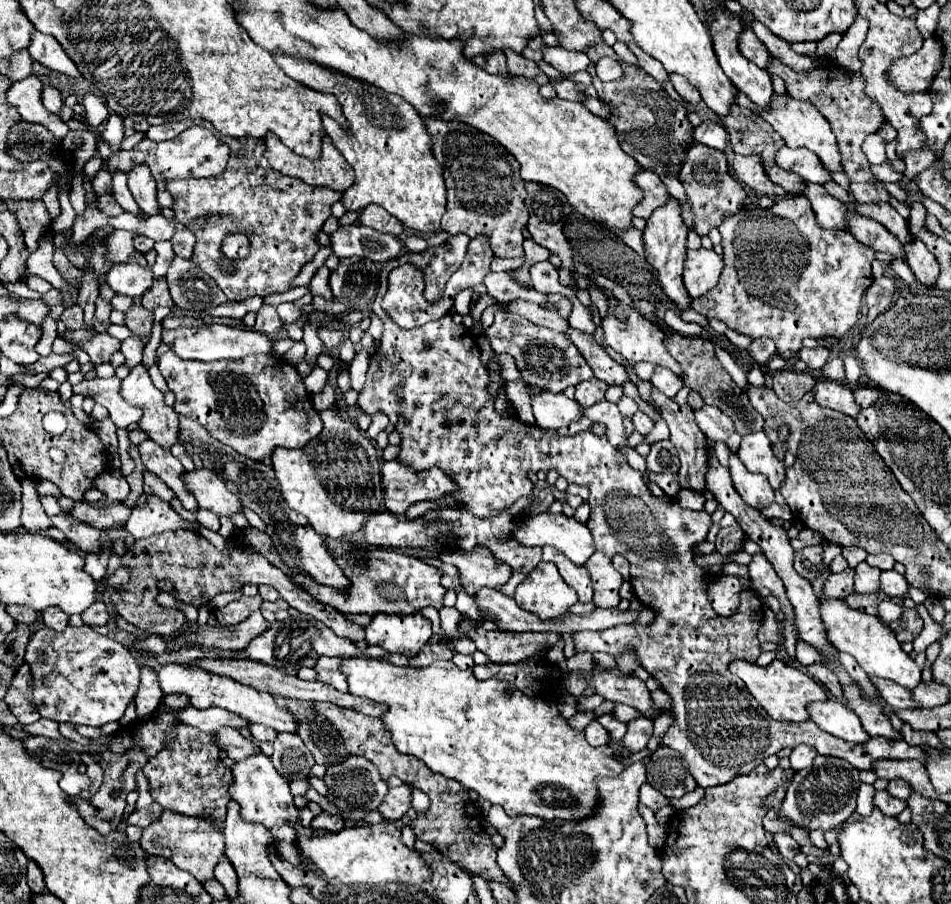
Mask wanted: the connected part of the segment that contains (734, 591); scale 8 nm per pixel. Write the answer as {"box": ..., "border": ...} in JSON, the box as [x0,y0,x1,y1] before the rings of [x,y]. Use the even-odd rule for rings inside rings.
{"box":[707,575,751,617],"border":[[[721,575],[713,577],[707,583],[707,597],[711,601],[711,607],[723,615],[729,617],[737,611],[739,607],[739,593],[751,589],[751,581],[743,577],[733,577],[733,575]]]}

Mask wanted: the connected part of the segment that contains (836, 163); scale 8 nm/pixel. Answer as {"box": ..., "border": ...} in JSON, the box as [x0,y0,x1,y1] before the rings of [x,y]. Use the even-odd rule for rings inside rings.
{"box":[737,93,843,173],"border":[[[737,93],[737,105],[739,105],[739,107],[747,107],[747,109],[751,109],[753,113],[761,115],[761,117],[785,139],[787,147],[805,147],[805,149],[813,151],[813,153],[821,159],[821,163],[823,163],[831,173],[843,171],[843,169],[841,169],[841,161],[839,161],[839,149],[837,149],[837,145],[835,145],[835,135],[831,133],[831,127],[827,125],[827,119],[825,119],[809,101],[793,99],[793,97],[789,97],[789,93],[785,93],[785,95],[773,93],[769,107],[767,107],[767,109],[761,109],[761,107],[757,107],[753,101],[749,101],[747,95]]]}

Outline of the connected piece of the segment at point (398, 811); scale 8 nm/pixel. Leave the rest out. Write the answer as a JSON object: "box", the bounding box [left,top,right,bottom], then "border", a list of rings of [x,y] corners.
{"box":[379,783,411,821],"border":[[[405,783],[399,787],[389,789],[387,797],[383,799],[383,803],[379,805],[379,813],[387,819],[387,821],[399,821],[407,809],[411,807],[411,787],[407,787]]]}

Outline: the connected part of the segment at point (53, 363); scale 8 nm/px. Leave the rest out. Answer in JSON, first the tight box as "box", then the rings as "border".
{"box":[21,353,71,375],"border":[[[51,353],[49,357],[41,357],[41,359],[35,361],[33,365],[21,365],[21,367],[23,367],[25,371],[37,375],[37,373],[51,373],[53,369],[63,367],[63,365],[69,363],[69,361],[71,361],[71,355],[55,355],[55,353]]]}

